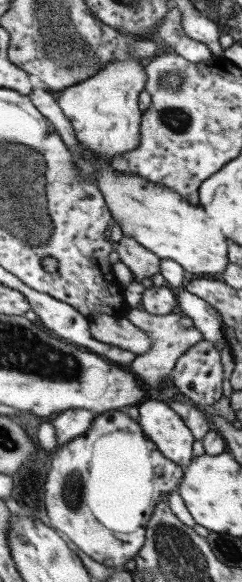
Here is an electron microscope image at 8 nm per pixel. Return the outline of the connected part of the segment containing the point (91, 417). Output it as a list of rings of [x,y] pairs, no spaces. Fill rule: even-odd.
[[[77,408],[56,414],[51,423],[57,430],[58,442],[62,446],[81,435],[87,435],[87,431],[93,429],[96,418],[95,412]]]

